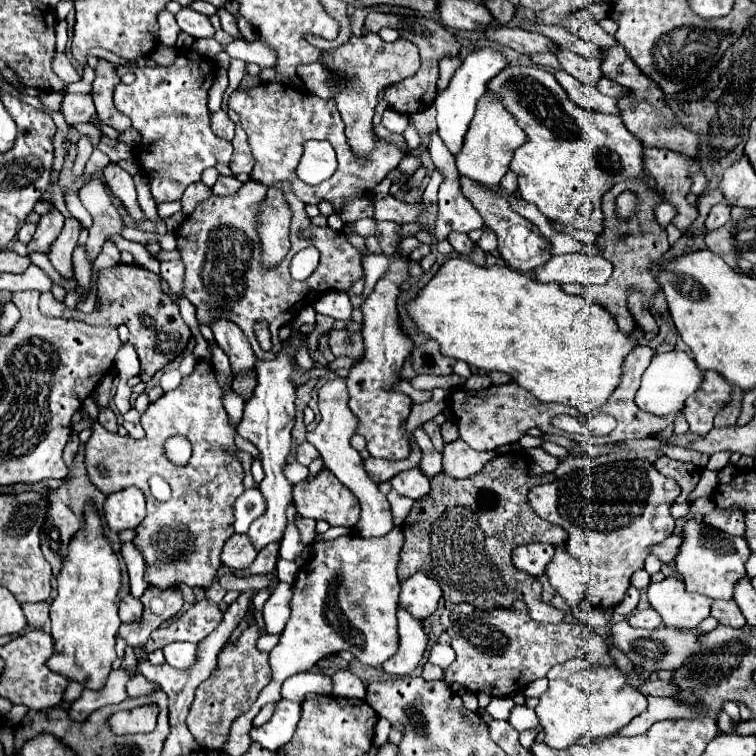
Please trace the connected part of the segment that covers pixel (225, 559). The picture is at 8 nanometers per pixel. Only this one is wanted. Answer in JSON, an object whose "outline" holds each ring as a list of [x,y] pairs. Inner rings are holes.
{"outline":[[[234,534],[232,538],[228,538],[228,542],[224,544],[222,550],[222,563],[232,570],[246,570],[252,560],[256,558],[256,548],[250,544],[246,534]]]}

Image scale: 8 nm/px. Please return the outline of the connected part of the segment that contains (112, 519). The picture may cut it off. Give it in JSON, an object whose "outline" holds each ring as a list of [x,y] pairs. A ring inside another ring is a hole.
{"outline":[[[136,486],[106,496],[104,518],[112,532],[136,528],[144,520],[144,516],[146,516],[144,492],[140,492]]]}

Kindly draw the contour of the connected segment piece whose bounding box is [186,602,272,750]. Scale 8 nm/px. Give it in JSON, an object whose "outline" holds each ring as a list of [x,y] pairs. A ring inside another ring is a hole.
{"outline":[[[248,602],[248,626],[240,634],[238,640],[228,642],[220,654],[218,654],[218,664],[212,670],[210,678],[204,680],[198,690],[196,698],[190,706],[186,724],[188,730],[192,732],[194,740],[200,744],[200,748],[208,750],[222,750],[224,742],[228,740],[230,724],[244,712],[250,710],[250,706],[256,702],[260,690],[270,682],[272,672],[270,672],[270,662],[268,662],[268,652],[260,652],[256,648],[256,640],[260,638],[260,626],[254,620],[254,604]]]}

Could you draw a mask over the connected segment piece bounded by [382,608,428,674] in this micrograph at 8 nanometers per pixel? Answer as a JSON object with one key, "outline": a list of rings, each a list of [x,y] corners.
{"outline":[[[398,608],[398,634],[400,634],[398,652],[388,662],[382,664],[386,674],[410,674],[418,666],[426,650],[428,638],[422,630],[422,622],[412,620],[410,614],[400,608]]]}

